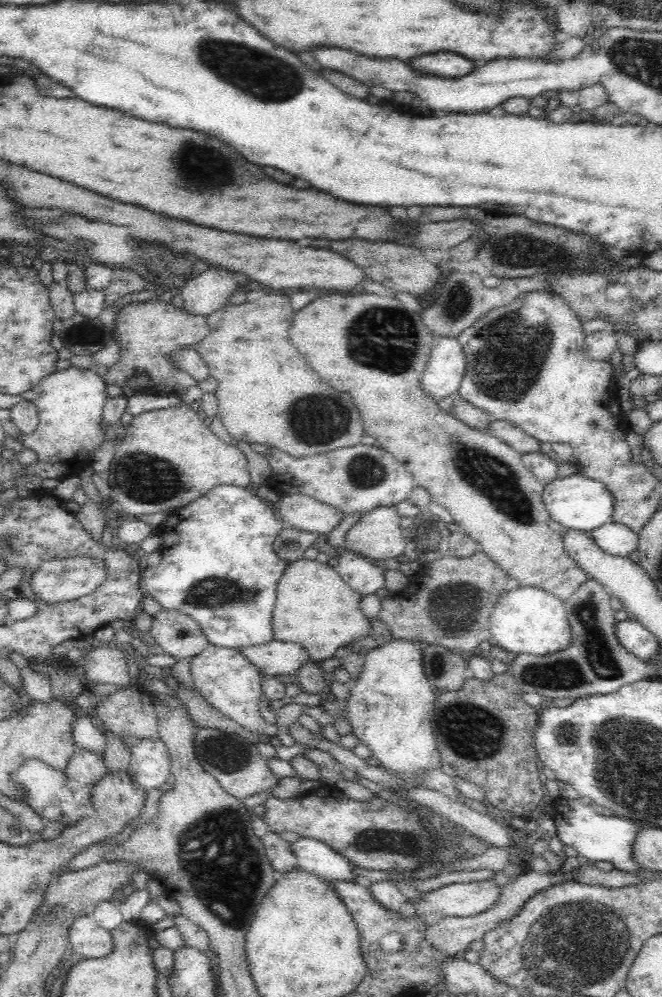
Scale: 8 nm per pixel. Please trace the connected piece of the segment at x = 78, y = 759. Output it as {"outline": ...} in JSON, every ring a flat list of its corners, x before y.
{"outline":[[74,751,65,768,67,780,80,784,82,788,95,786,107,774,102,752]]}

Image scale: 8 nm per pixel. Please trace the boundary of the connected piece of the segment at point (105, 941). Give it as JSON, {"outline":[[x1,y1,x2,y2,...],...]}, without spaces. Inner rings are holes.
{"outline":[[80,915,70,923,69,946,72,953,86,958,100,958,112,950,112,937,109,931,102,928,93,915]]}

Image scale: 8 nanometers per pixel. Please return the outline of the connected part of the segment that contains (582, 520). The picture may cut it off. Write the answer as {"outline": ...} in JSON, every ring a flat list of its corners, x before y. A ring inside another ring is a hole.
{"outline":[[573,474,564,478,555,478,543,485,542,504,550,514,552,521,559,523,567,530,578,530,584,533,610,523,613,510,613,498,601,482,586,478,581,474]]}

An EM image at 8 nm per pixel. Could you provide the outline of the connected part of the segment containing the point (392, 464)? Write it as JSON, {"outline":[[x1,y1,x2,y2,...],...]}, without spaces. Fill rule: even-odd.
{"outline":[[361,442,351,447,337,448,317,455,306,455,303,457,294,457,284,449,269,447,269,452,263,454,270,467,270,474,264,482,264,485,277,491,280,495,290,495,292,493,301,493,321,502,325,506,331,506,344,518,353,515,364,515,371,512,373,508,379,506,390,506,407,500,409,492,414,488,413,476,407,469,392,456,387,450,366,446]]}

